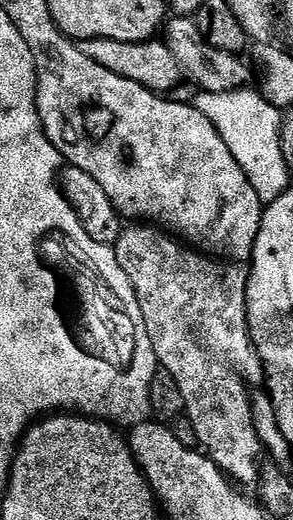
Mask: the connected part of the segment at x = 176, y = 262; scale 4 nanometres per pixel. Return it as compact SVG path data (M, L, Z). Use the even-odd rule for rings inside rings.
M150 224L127 225L113 248L130 276L134 291L138 293L140 312L144 312L144 324L154 345L159 367L172 372L184 395L184 414L187 419L190 417L194 425L194 434L199 442L197 445L227 478L235 483L257 483L264 451L254 423L250 403L252 386L249 382L261 383L264 371L258 349L250 339L246 315L246 289L250 283L247 267L237 262L211 258Z

